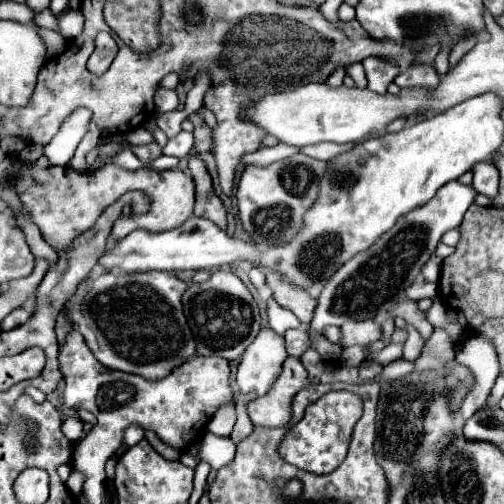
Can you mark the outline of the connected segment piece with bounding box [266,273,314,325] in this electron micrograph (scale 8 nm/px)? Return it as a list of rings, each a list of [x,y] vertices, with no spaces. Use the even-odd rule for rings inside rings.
[[[268,273],[266,283],[274,291],[274,299],[280,307],[292,311],[304,325],[310,323],[310,319],[314,315],[314,299],[304,289],[292,285],[278,273]]]

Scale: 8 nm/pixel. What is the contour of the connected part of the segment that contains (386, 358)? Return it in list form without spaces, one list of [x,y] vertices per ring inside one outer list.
[[[390,343],[390,345],[384,347],[382,351],[374,353],[372,359],[378,361],[380,365],[388,365],[388,363],[392,363],[392,361],[396,361],[396,359],[402,357],[402,347],[404,347],[402,343]]]

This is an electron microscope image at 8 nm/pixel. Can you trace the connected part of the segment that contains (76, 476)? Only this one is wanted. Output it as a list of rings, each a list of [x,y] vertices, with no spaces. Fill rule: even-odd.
[[[76,469],[70,473],[70,477],[68,477],[68,481],[66,481],[66,487],[70,489],[70,493],[72,495],[80,495],[82,493],[82,485],[84,485],[84,475],[82,473],[78,473]]]

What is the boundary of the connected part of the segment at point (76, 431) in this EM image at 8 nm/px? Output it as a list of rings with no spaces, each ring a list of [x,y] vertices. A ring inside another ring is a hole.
[[[68,417],[68,421],[64,419],[62,423],[62,433],[68,437],[68,435],[82,435],[82,423],[74,417]]]

